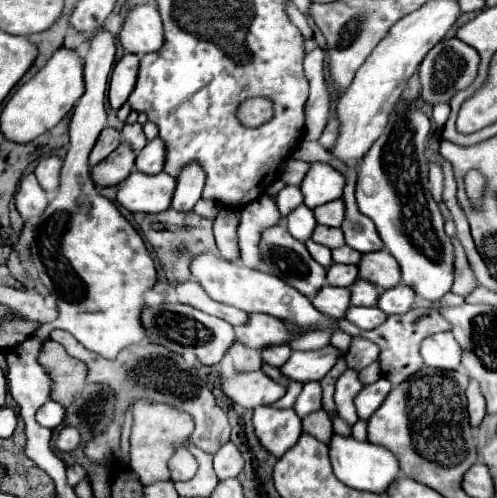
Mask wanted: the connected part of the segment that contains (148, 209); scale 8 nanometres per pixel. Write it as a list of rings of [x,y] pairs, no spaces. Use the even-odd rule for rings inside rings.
[[[132,172],[118,186],[118,202],[130,212],[158,214],[170,208],[170,200],[176,188],[176,180],[168,174],[140,174]]]

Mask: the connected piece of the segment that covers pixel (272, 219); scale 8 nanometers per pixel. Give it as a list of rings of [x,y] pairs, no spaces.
[[[262,194],[256,202],[242,208],[242,218],[238,226],[238,246],[240,246],[240,262],[248,268],[258,268],[262,264],[262,254],[258,242],[262,238],[262,230],[276,226],[280,222],[280,212],[276,210],[274,198]]]

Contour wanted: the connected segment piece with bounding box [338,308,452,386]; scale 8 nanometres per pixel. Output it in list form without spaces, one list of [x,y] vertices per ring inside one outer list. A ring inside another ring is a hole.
[[[414,308],[406,314],[390,315],[384,324],[380,324],[374,330],[360,330],[358,326],[352,326],[352,322],[348,320],[340,320],[338,322],[340,328],[346,330],[346,334],[350,336],[360,336],[360,338],[368,338],[374,344],[380,346],[380,362],[382,362],[382,376],[388,378],[394,386],[398,386],[400,382],[404,382],[404,378],[416,374],[416,370],[420,370],[424,366],[422,356],[420,356],[420,342],[432,334],[438,332],[448,332],[452,328],[452,324],[434,308]]]

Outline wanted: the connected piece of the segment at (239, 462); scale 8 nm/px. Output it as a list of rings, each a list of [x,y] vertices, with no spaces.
[[[226,442],[224,446],[220,446],[220,450],[214,454],[214,470],[220,480],[238,476],[242,468],[244,468],[244,458],[232,442]]]

